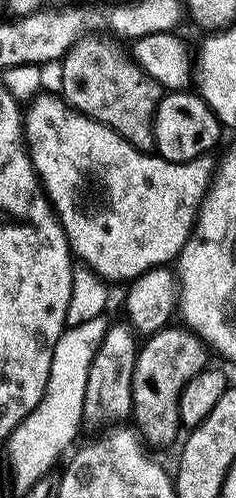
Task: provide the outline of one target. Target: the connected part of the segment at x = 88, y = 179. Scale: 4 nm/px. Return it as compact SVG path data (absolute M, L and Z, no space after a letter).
M39 92L30 99L23 115L23 136L35 175L59 218L72 255L111 284L127 284L146 270L174 263L195 226L199 205L217 166L216 159L204 156L188 162L170 162L154 152L138 150L113 128L72 108L58 93L45 93Z

